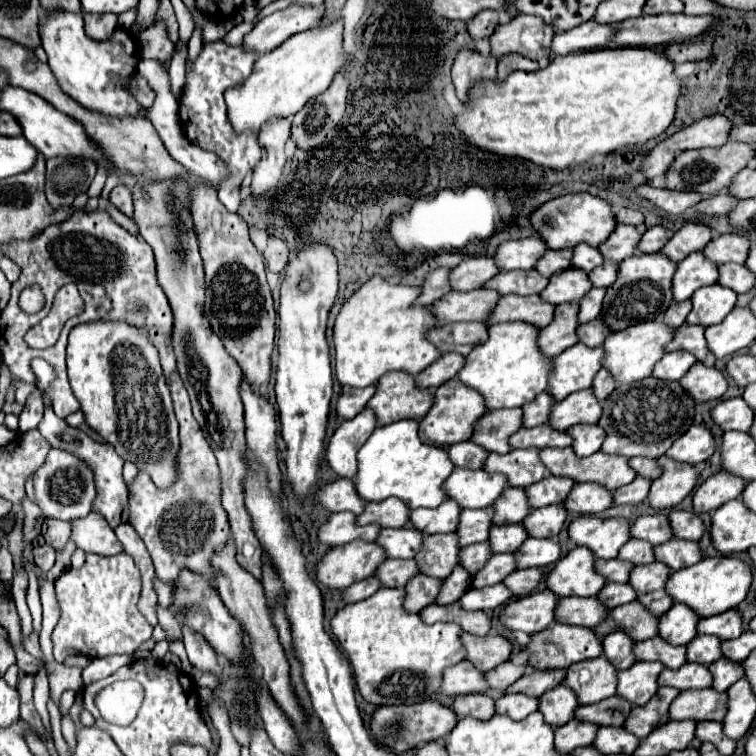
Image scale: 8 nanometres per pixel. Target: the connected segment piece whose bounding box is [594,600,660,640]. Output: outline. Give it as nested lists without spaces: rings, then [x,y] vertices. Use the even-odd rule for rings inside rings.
[[[630,602],[610,610],[608,620],[594,628],[598,636],[606,636],[610,630],[626,630],[634,640],[648,640],[658,636],[658,616],[654,616],[642,602]]]

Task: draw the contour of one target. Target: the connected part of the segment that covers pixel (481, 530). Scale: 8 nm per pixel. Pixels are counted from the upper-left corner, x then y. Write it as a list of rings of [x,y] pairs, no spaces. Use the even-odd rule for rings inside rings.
[[[480,508],[480,510],[462,510],[460,514],[460,526],[456,534],[460,536],[460,546],[486,542],[490,528],[492,528],[494,508]]]

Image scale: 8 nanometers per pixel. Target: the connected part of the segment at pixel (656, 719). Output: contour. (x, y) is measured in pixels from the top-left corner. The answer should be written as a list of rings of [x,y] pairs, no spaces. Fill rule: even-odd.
[[[662,686],[648,704],[632,708],[624,728],[628,732],[636,734],[638,738],[646,738],[656,726],[662,726],[664,722],[670,720],[668,708],[678,694],[680,694],[680,690],[672,690],[670,686]]]

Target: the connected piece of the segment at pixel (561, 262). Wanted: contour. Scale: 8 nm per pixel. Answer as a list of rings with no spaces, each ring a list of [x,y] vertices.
[[[548,250],[548,254],[544,254],[538,264],[536,270],[550,278],[552,274],[560,272],[560,270],[568,270],[572,266],[572,250]]]

